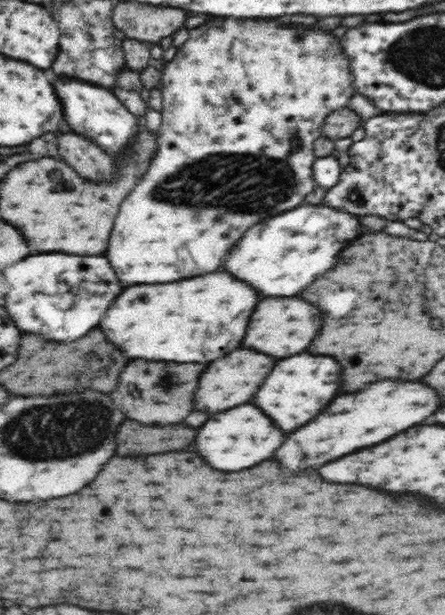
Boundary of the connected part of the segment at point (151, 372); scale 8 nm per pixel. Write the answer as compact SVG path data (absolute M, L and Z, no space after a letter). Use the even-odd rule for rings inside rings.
M134 360L122 372L122 384L112 394L116 406L128 418L148 424L180 424L194 408L194 392L198 390L198 376L206 364L170 364L152 360ZM138 392L138 394L136 394Z

